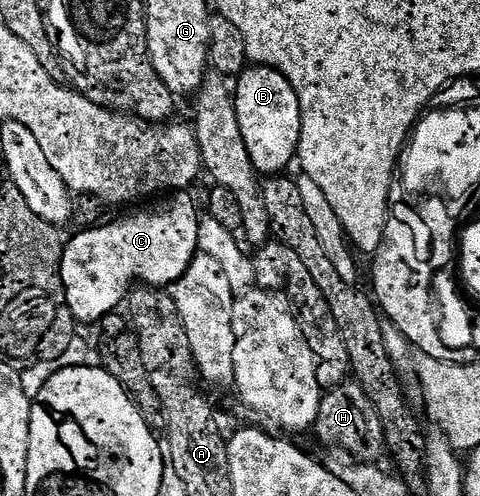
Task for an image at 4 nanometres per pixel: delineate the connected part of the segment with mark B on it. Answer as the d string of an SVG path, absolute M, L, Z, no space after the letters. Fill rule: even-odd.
M251 64L238 77L238 85L233 86L234 106L236 107L236 119L240 119L240 135L244 135L244 147L248 147L250 162L255 170L262 175L282 175L291 164L295 164L298 155L298 144L302 134L302 112L300 111L300 99L292 87L290 80L280 71L269 69L267 65Z

